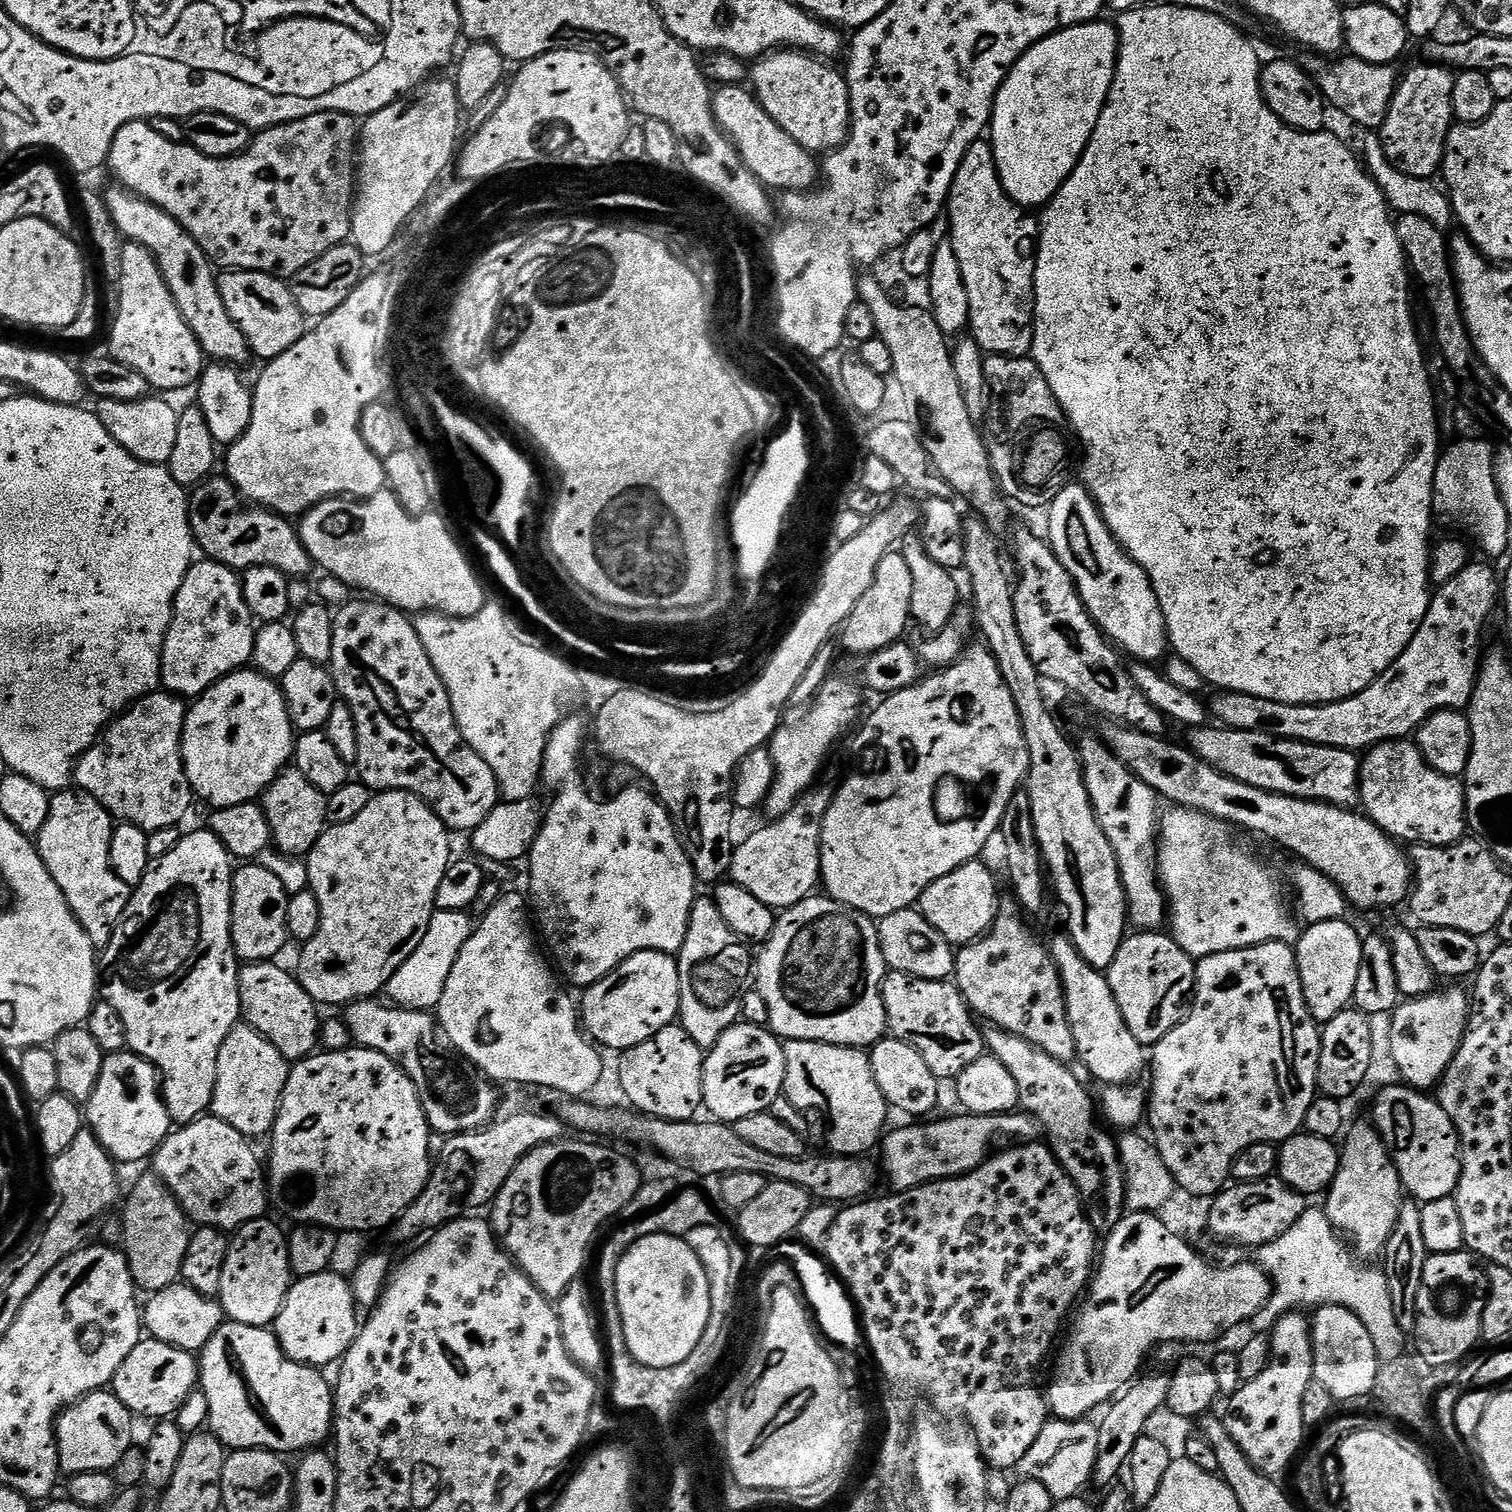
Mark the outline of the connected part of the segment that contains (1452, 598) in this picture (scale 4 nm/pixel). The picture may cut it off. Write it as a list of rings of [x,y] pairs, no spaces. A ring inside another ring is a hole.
[[[1470,562],[1461,572],[1454,578],[1450,578],[1446,583],[1439,585],[1435,589],[1434,595],[1428,602],[1428,613],[1422,622],[1422,626],[1418,630],[1418,634],[1414,634],[1414,638],[1410,642],[1410,646],[1406,646],[1406,650],[1395,660],[1387,670],[1381,674],[1375,682],[1370,686],[1366,686],[1366,690],[1362,690],[1358,694],[1354,694],[1345,700],[1338,702],[1330,702],[1329,704],[1283,704],[1282,702],[1274,702],[1266,698],[1258,698],[1251,696],[1245,692],[1234,692],[1231,690],[1220,690],[1215,694],[1216,697],[1210,700],[1210,712],[1213,717],[1216,716],[1221,725],[1226,728],[1237,728],[1238,730],[1254,730],[1255,732],[1274,732],[1282,738],[1290,738],[1291,740],[1301,740],[1307,744],[1317,744],[1318,746],[1330,746],[1331,748],[1344,748],[1347,752],[1363,753],[1365,750],[1375,748],[1377,744],[1387,744],[1390,740],[1402,740],[1411,737],[1416,729],[1421,728],[1431,716],[1441,710],[1464,710],[1467,709],[1471,698],[1472,691],[1476,685],[1476,675],[1480,672],[1480,662],[1482,659],[1482,649],[1484,644],[1484,627],[1488,624],[1488,619],[1492,616],[1492,611],[1497,611],[1498,601],[1502,596],[1502,584],[1498,579],[1498,572],[1495,572],[1488,564],[1476,564]]]

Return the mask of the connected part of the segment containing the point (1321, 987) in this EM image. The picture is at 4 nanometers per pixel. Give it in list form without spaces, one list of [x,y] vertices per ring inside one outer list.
[[[1341,918],[1338,920],[1318,922],[1317,924],[1309,924],[1303,929],[1303,931],[1301,931],[1300,938],[1294,945],[1296,965],[1298,966],[1298,974],[1300,975],[1300,981],[1302,982],[1302,994],[1306,998],[1306,1006],[1310,1010],[1310,1014],[1317,1022],[1327,1022],[1330,1018],[1334,1018],[1340,1012],[1343,1012],[1345,1008],[1349,1007],[1349,1005],[1352,1004],[1352,999],[1354,998],[1354,986],[1358,986],[1358,970],[1362,966],[1362,950],[1364,949],[1364,942],[1361,933],[1356,933],[1346,921],[1347,919]]]

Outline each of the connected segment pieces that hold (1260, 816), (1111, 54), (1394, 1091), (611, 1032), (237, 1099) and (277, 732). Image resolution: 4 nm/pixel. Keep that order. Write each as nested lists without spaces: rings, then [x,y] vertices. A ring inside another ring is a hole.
[[[1110,727],[1114,728],[1102,732],[1103,739],[1133,774],[1169,805],[1205,812],[1229,826],[1245,828],[1240,829],[1245,833],[1257,832],[1281,844],[1286,851],[1301,856],[1304,859],[1301,861],[1309,867],[1329,876],[1354,908],[1392,908],[1409,899],[1414,883],[1409,853],[1403,852],[1400,849],[1403,847],[1367,815],[1351,808],[1339,808],[1336,804],[1324,804],[1321,800],[1303,800],[1267,792],[1258,786],[1246,786],[1246,782],[1238,782],[1214,770],[1214,766],[1198,758],[1183,743],[1171,744],[1171,739],[1151,736],[1137,728]]]
[[[1100,23],[1063,28],[1028,48],[996,95],[990,125],[994,162],[1006,194],[1026,210],[1047,205],[1070,178],[1108,101],[1120,33],[1115,23]]]
[[[1411,1086],[1384,1088],[1372,1104],[1371,1123],[1388,1145],[1405,1193],[1421,1205],[1452,1196],[1460,1180],[1460,1137],[1439,1099]]]
[[[639,952],[583,993],[582,1024],[597,1045],[627,1050],[654,1038],[680,1014],[678,960],[667,952]]]
[[[236,1024],[219,1048],[211,1113],[234,1126],[245,1138],[269,1135],[276,1123],[280,1100],[290,1072],[290,1062],[272,1042],[249,1024]]]
[[[241,670],[239,672],[231,672],[229,676],[224,676],[212,688],[208,688],[195,701],[196,704],[187,709],[184,718],[184,738],[182,741],[182,751],[184,753],[184,769],[188,775],[188,781],[192,787],[193,793],[197,797],[200,796],[206,803],[212,804],[213,809],[225,808],[226,806],[238,806],[239,804],[250,804],[259,801],[277,776],[289,767],[290,761],[293,759],[296,750],[297,733],[292,726],[292,718],[288,713],[288,703],[284,700],[283,687],[275,679],[269,678],[255,670]]]

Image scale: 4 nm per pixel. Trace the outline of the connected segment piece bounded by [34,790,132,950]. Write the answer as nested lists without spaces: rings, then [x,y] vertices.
[[[61,790],[52,796],[50,814],[46,826],[35,837],[36,851],[40,853],[50,878],[58,882],[58,888],[66,898],[72,913],[97,950],[107,948],[114,930],[124,919],[132,889],[118,874],[114,874],[108,843],[112,837],[114,818],[104,809],[102,802],[89,792]]]

